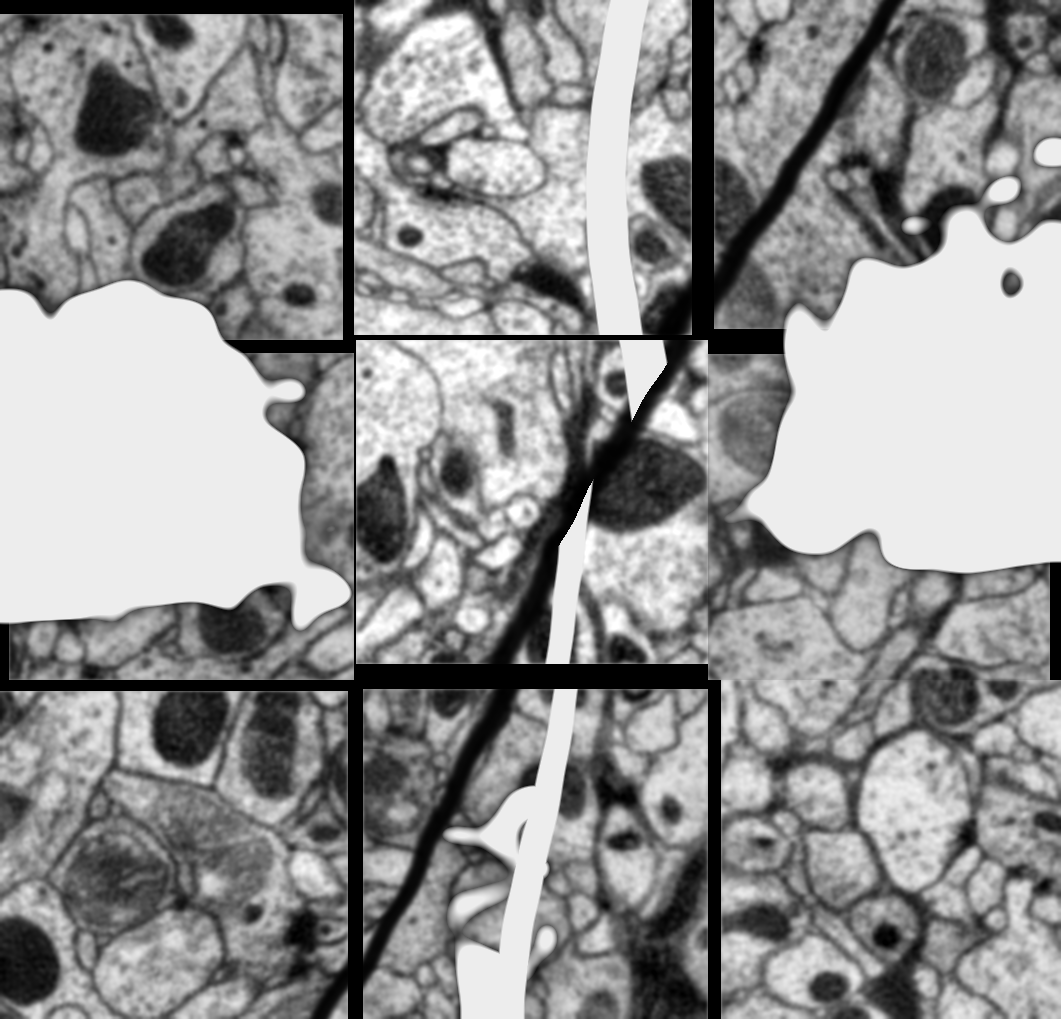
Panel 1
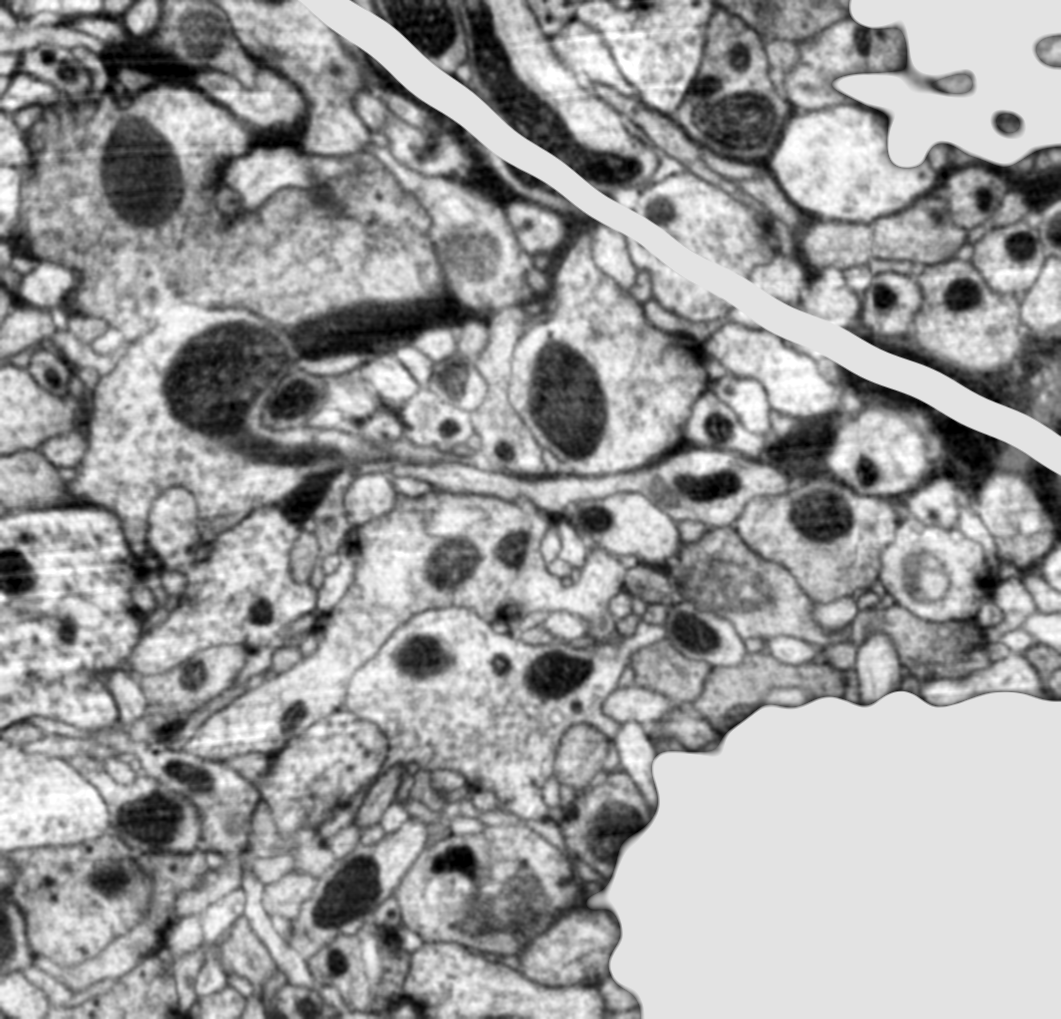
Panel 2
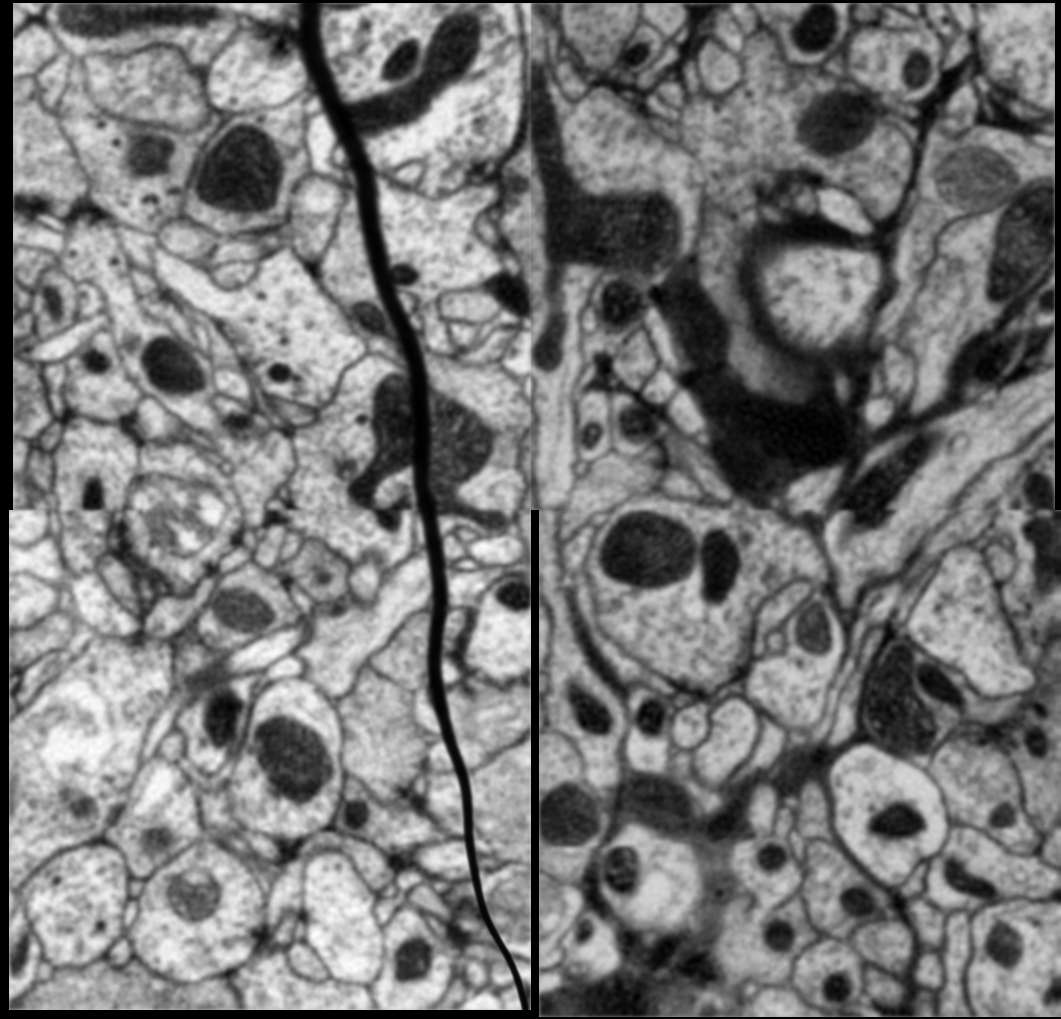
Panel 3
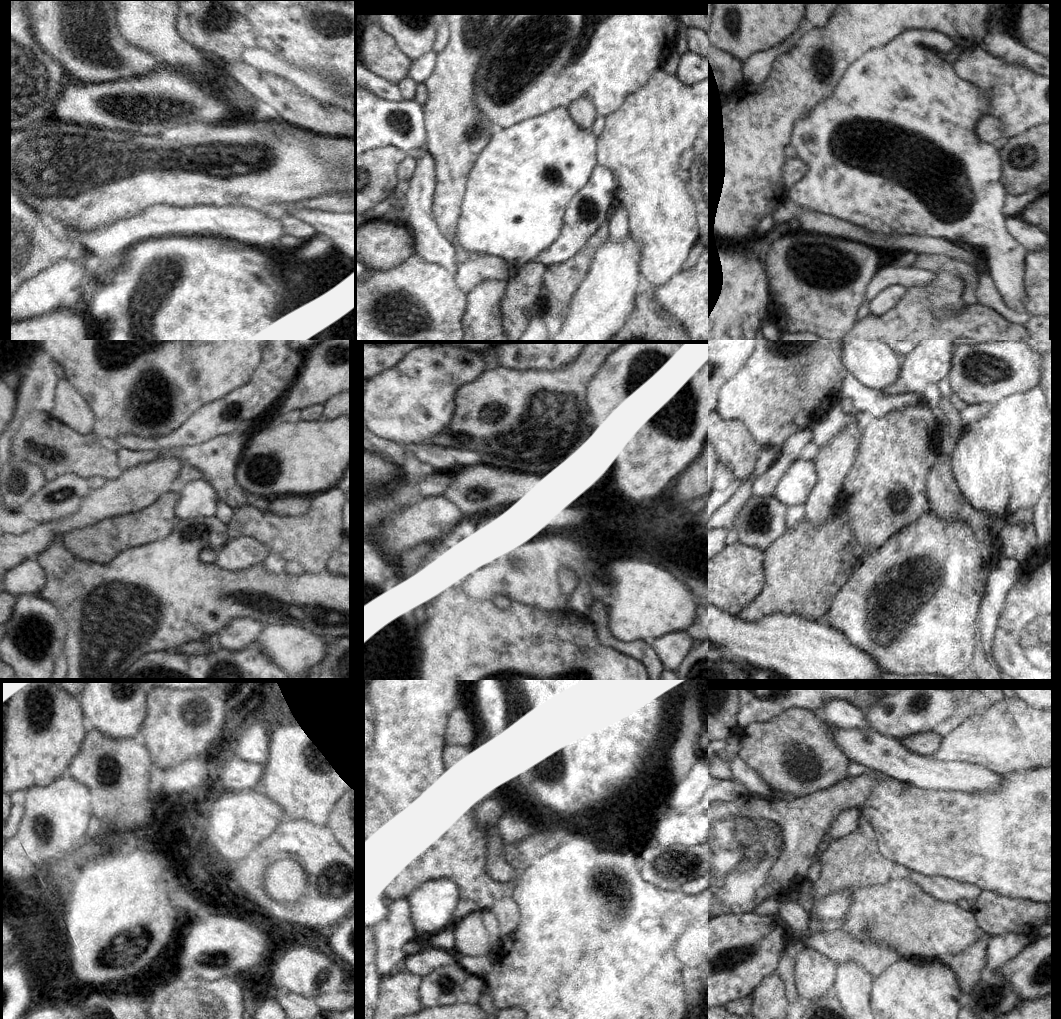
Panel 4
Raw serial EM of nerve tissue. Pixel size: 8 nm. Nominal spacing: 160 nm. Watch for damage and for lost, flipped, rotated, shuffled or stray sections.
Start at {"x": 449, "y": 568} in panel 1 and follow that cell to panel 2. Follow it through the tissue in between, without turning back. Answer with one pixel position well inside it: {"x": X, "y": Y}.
{"x": 559, "y": 622}

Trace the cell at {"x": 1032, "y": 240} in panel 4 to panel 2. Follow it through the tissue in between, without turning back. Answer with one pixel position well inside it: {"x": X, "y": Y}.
{"x": 130, "y": 700}

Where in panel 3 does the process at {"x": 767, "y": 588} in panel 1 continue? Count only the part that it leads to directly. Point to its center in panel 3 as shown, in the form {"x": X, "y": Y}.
{"x": 776, "y": 611}

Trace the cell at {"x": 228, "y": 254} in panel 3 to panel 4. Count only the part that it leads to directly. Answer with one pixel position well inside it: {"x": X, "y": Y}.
{"x": 431, "y": 246}

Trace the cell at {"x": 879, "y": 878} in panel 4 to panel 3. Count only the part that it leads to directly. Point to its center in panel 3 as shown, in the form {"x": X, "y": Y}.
{"x": 122, "y": 582}

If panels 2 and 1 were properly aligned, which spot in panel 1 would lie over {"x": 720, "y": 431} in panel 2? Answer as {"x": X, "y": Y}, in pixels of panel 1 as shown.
{"x": 628, "y": 697}

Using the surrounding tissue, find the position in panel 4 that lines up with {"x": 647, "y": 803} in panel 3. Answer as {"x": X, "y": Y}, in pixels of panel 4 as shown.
{"x": 44, "y": 975}

